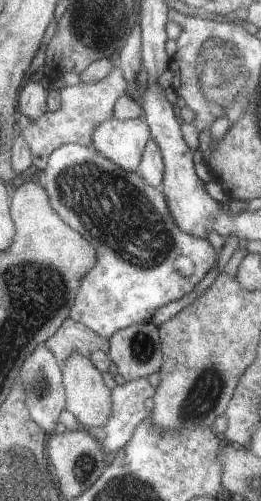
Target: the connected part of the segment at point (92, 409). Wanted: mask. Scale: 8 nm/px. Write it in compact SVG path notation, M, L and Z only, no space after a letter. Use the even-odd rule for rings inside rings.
M72 354L64 363L68 411L72 412L82 429L104 427L113 403L111 390L90 358Z

